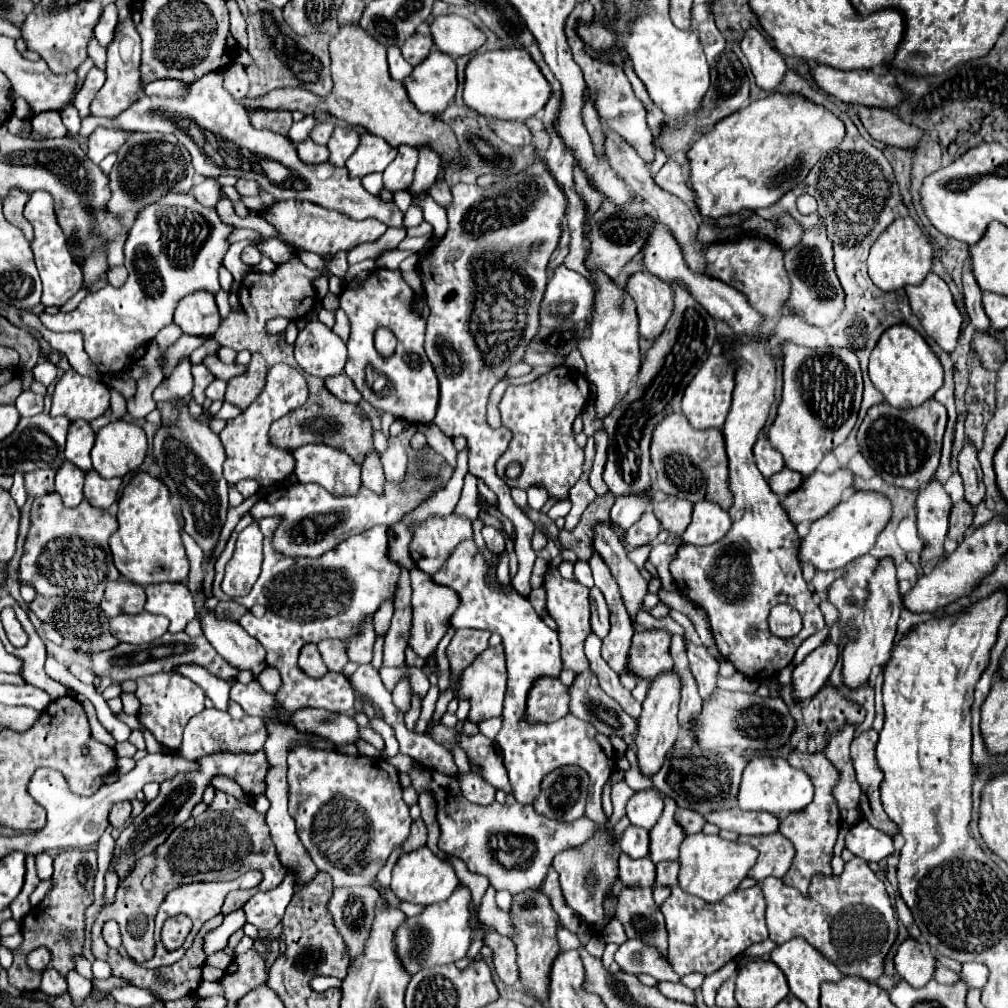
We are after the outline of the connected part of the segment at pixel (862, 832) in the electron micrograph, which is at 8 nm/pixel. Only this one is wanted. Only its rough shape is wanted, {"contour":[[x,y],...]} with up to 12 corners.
{"contour":[[859,820],[845,846],[865,862],[895,852],[891,836]]}

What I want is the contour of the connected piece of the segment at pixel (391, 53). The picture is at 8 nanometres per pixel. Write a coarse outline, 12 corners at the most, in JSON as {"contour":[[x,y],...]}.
{"contour":[[397,46],[387,48],[389,70],[395,80],[405,80],[413,70]]}

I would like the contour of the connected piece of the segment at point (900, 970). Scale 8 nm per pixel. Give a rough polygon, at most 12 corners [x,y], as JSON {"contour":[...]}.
{"contour":[[915,938],[899,944],[893,964],[901,980],[921,988],[935,954]]}

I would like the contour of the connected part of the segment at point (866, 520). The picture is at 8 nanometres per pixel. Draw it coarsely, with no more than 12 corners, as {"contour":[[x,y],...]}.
{"contour":[[853,492],[815,520],[799,562],[823,572],[869,554],[889,498]]}

